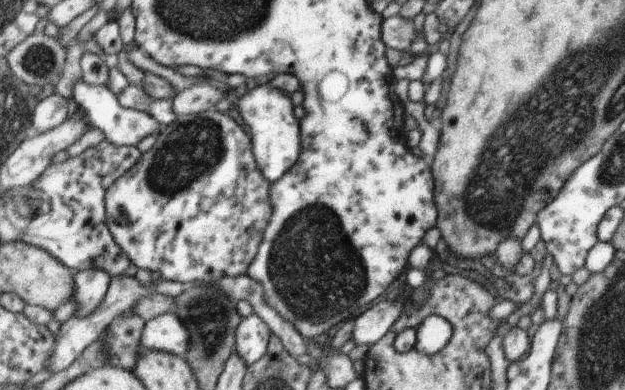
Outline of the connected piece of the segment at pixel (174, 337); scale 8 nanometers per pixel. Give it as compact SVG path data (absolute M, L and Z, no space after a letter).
M173 311L147 320L139 344L185 357L190 345L190 333Z

